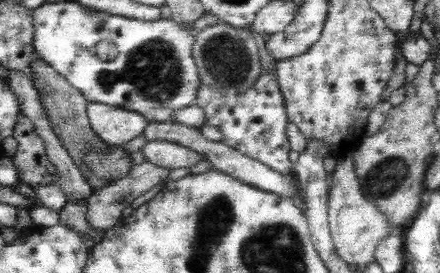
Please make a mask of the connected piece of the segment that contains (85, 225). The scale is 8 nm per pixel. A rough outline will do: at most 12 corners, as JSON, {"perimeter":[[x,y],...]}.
{"perimeter":[[65,198],[60,223],[95,244],[103,230],[88,221],[88,198]]}

